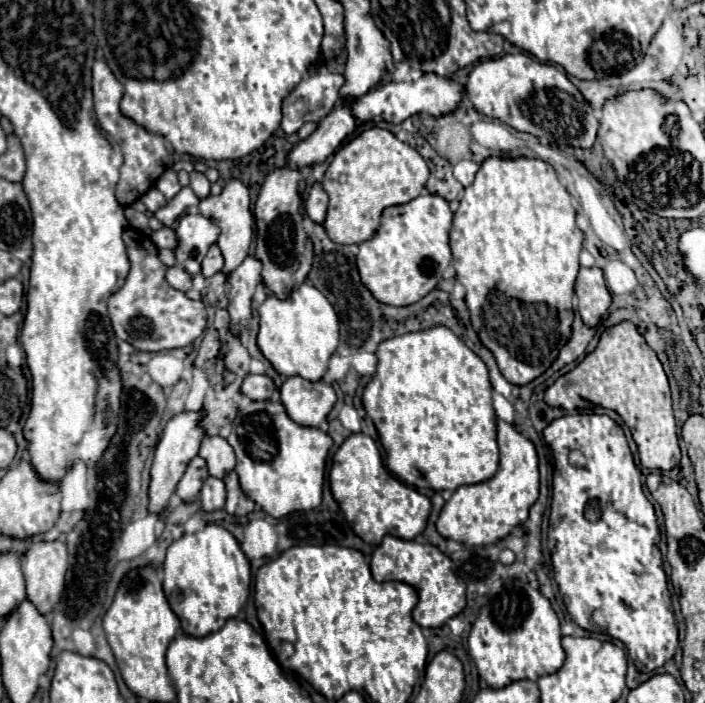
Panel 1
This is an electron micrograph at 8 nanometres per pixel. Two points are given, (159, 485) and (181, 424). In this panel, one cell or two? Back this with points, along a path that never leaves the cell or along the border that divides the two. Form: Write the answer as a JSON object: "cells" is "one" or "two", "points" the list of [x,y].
{"cells":"one","points":[[160,477]]}

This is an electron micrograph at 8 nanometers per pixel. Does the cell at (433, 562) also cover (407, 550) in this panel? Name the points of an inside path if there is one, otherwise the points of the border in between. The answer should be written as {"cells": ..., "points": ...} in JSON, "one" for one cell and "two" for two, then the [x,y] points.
{"cells":"one","points":[[415,551]]}

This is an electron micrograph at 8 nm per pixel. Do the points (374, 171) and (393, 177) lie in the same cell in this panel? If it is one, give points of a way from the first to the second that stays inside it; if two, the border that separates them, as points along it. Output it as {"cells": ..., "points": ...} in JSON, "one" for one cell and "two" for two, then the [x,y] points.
{"cells":"one","points":[[385,172]]}

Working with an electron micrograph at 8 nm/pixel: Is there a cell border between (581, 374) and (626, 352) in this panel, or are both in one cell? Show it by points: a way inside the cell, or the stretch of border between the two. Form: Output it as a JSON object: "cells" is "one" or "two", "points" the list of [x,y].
{"cells":"one","points":[[601,357]]}

